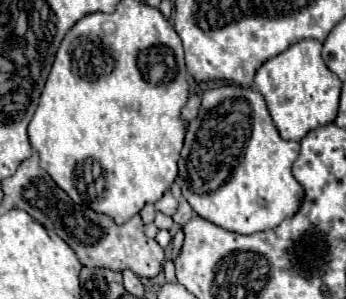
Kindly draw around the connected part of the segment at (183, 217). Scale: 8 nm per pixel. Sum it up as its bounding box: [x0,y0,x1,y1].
[172,197,194,227]

